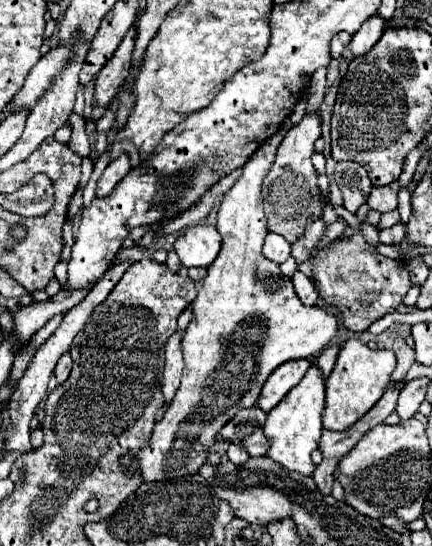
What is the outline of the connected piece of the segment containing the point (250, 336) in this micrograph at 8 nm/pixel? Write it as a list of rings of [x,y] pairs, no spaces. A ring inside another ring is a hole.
[[[281,134],[265,140],[259,150],[249,158],[243,168],[243,174],[233,184],[233,188],[225,194],[219,212],[217,212],[217,230],[223,238],[221,252],[213,264],[207,266],[207,276],[195,280],[197,298],[193,300],[193,318],[185,330],[181,340],[181,350],[185,358],[183,378],[175,400],[167,406],[161,422],[155,424],[153,436],[147,446],[139,452],[139,466],[145,482],[151,480],[173,480],[187,474],[195,474],[207,460],[207,452],[219,434],[219,430],[241,410],[255,406],[261,388],[269,374],[287,360],[299,358],[315,358],[337,334],[337,318],[323,310],[321,306],[305,306],[295,294],[291,278],[283,276],[279,264],[267,260],[261,252],[263,240],[267,236],[267,220],[263,212],[261,200],[261,184],[265,174],[269,172],[275,150],[283,140]],[[265,326],[261,332],[259,328]]]

